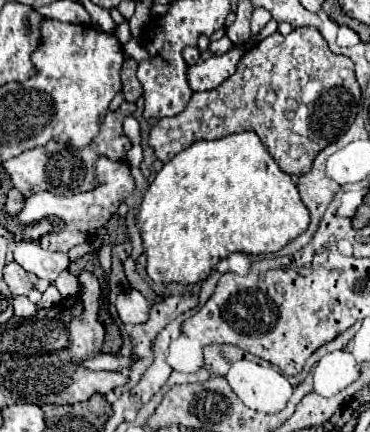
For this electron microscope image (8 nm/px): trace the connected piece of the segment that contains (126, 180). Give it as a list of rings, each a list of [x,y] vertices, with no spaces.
[[[98,158],[96,162],[96,176],[98,176],[98,186],[90,192],[80,192],[74,196],[56,196],[50,192],[38,192],[30,198],[26,198],[26,206],[24,210],[18,214],[18,220],[22,226],[34,224],[38,220],[44,218],[52,218],[58,220],[58,232],[46,234],[44,238],[40,238],[40,246],[46,250],[58,250],[58,252],[68,252],[70,248],[74,248],[76,244],[88,242],[90,236],[100,230],[118,210],[118,206],[134,192],[136,184],[134,178],[130,174],[130,166],[126,162],[114,162],[110,158]]]

